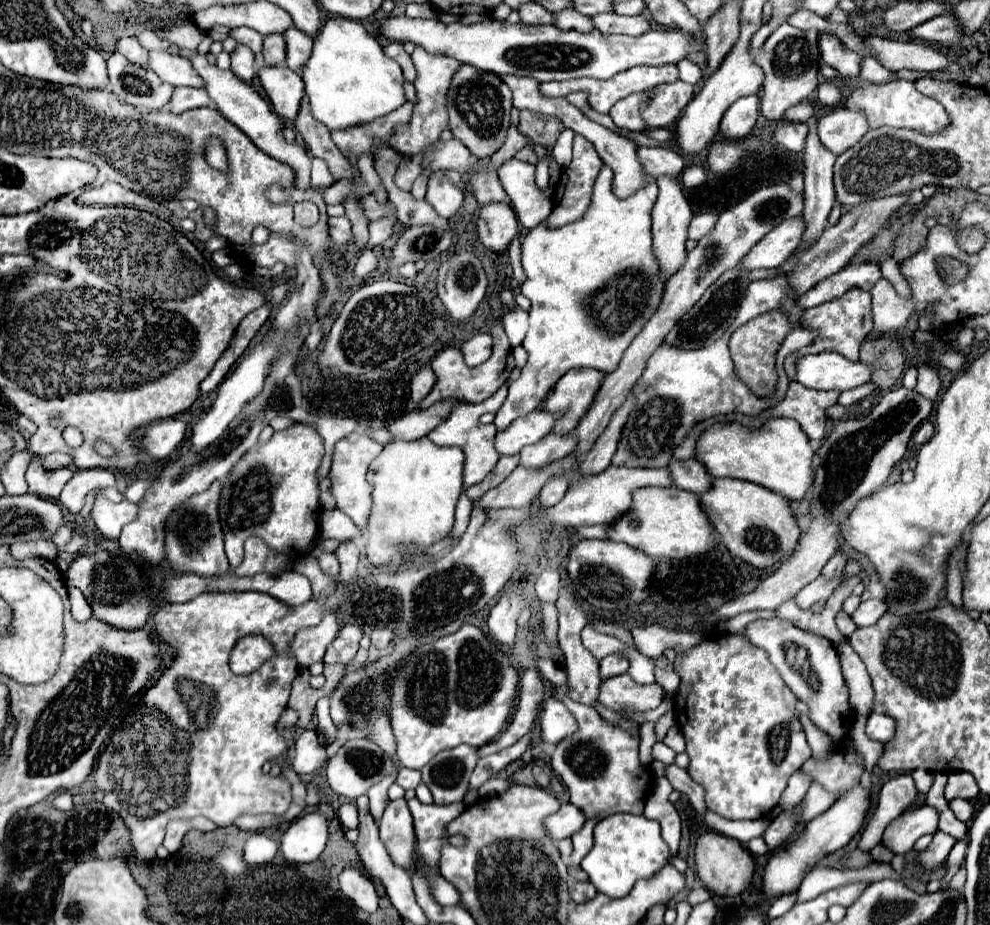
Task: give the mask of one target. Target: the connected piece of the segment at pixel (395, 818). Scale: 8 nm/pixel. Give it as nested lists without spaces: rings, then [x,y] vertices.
[[[404,798],[392,800],[386,806],[378,826],[380,826],[380,838],[392,860],[410,872],[414,868],[412,862],[416,862],[414,856],[416,836],[412,830],[412,816],[406,806],[406,800]]]

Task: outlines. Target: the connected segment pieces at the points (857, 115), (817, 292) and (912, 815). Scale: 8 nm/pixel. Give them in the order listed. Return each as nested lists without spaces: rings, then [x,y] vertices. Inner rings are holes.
[[[840,106],[818,120],[820,142],[836,156],[854,146],[868,130],[866,116],[856,110]]]
[[[862,262],[862,264],[848,264],[840,272],[832,274],[830,278],[824,278],[822,282],[816,284],[816,288],[808,290],[806,294],[800,296],[798,304],[802,308],[812,308],[822,302],[840,298],[852,288],[860,290],[872,290],[872,286],[882,278],[880,266],[876,262]]]
[[[920,806],[916,810],[906,810],[886,826],[882,844],[888,846],[894,854],[906,854],[920,836],[934,834],[936,826],[938,812],[934,808]]]

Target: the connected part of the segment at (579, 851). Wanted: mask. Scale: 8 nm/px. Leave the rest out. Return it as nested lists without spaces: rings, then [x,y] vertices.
[[[586,820],[584,828],[582,828],[578,834],[572,836],[574,852],[572,852],[572,856],[568,858],[568,864],[570,864],[570,866],[578,866],[578,864],[582,862],[582,858],[592,850],[592,844],[594,844],[594,840],[592,840],[592,830],[594,830],[596,822],[598,822],[598,820],[594,820],[594,822],[592,822],[592,820]]]

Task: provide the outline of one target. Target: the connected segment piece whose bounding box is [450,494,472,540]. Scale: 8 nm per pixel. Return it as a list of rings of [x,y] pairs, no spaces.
[[[462,494],[460,502],[458,502],[458,508],[456,508],[456,524],[452,528],[452,538],[460,538],[464,532],[466,532],[466,526],[468,526],[468,520],[470,520],[470,510],[472,510],[472,502],[468,500],[466,494]]]

